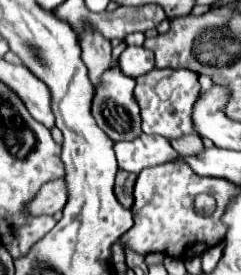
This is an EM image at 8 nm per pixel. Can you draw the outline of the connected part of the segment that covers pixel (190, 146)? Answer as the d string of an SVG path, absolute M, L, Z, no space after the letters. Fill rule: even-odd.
M182 135L178 139L170 139L170 145L180 153L180 155L196 155L200 149L204 149L202 139L198 135Z

